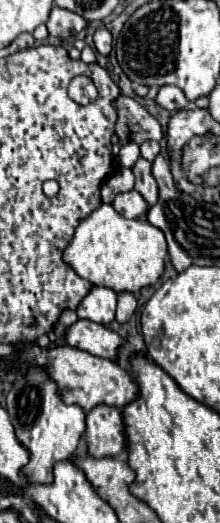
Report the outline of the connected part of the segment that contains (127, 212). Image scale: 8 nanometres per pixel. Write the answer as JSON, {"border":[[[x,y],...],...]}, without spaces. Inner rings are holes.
{"border":[[[130,190],[128,192],[119,193],[115,196],[113,200],[113,208],[125,216],[125,218],[141,218],[146,215],[149,210],[149,206],[141,194],[136,190]],[[131,194],[131,196],[129,196]]]}

